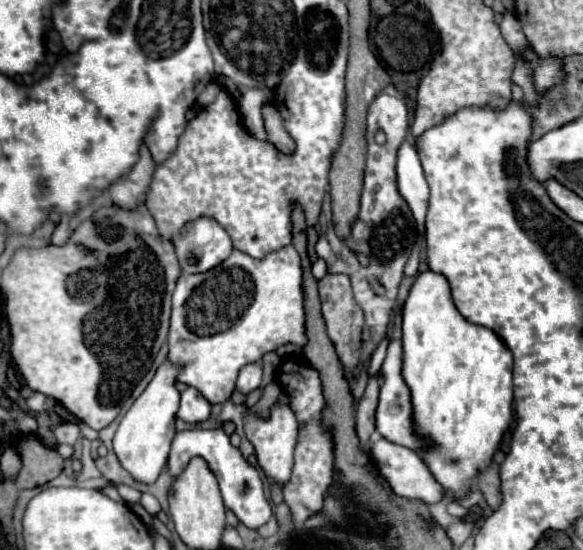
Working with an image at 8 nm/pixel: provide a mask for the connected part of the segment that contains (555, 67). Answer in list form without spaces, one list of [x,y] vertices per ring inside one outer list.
[[[528,48],[526,58],[534,68],[534,86],[538,94],[546,92],[546,88],[552,88],[558,80],[562,80],[562,64],[560,64],[562,60],[560,58],[538,58],[532,52],[532,48]]]

